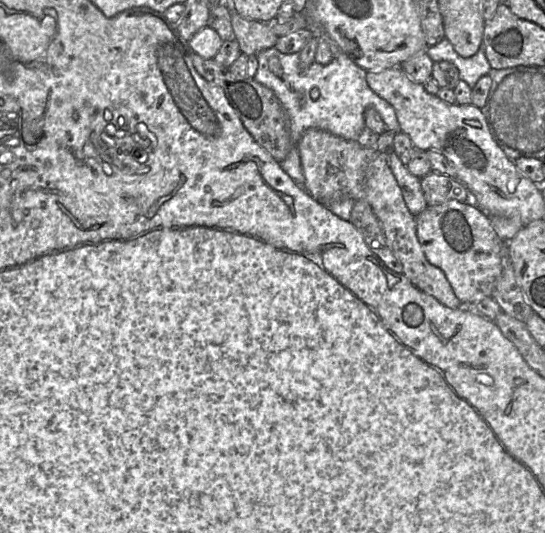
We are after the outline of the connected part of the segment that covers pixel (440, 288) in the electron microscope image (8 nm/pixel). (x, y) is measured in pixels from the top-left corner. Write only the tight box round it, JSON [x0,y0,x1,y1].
[296,129,471,308]

